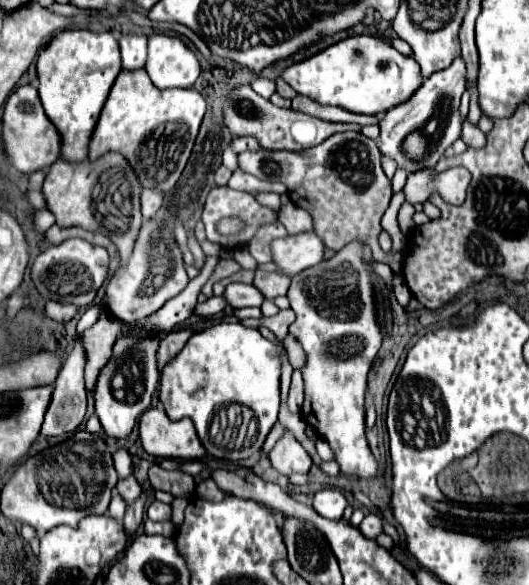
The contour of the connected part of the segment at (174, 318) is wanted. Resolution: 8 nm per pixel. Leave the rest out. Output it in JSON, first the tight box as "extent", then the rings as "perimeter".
{"extent":[149,257,219,333],"perimeter":[[[207,257],[203,269],[199,271],[199,275],[195,279],[189,281],[185,291],[181,291],[181,295],[177,295],[177,297],[169,299],[169,303],[165,303],[165,307],[161,307],[155,315],[149,317],[149,323],[155,331],[167,333],[191,315],[193,307],[197,305],[197,295],[199,295],[201,287],[207,283],[207,279],[211,277],[217,261],[219,261],[219,257]]]}

